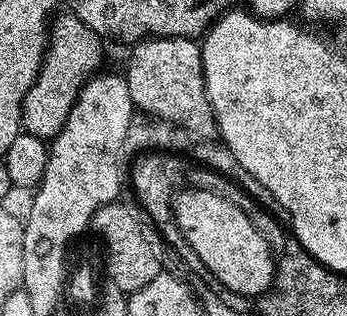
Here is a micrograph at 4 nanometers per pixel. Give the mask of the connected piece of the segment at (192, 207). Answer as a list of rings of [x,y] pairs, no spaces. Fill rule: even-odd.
[[[184,187],[175,192],[173,202],[178,230],[184,239],[188,239],[200,263],[204,263],[206,273],[221,288],[230,293],[239,293],[247,299],[258,299],[273,286],[276,276],[275,254],[270,254],[265,235],[250,222],[249,215],[240,206],[233,205],[228,198],[210,189]]]

